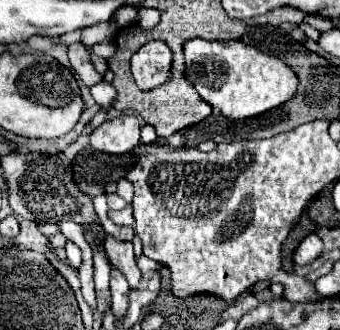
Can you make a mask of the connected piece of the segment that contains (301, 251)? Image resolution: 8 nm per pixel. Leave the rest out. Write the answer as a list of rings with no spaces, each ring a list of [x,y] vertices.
[[[311,233],[311,235],[307,235],[307,237],[299,243],[299,247],[295,249],[293,261],[295,261],[297,265],[307,265],[307,263],[315,261],[315,259],[321,255],[321,251],[323,251],[323,241],[321,241],[315,233]]]

